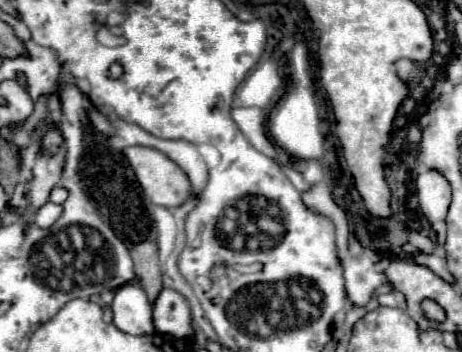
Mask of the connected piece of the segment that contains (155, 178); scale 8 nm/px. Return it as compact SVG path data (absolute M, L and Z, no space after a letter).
M126 147L122 151L144 191L144 195L162 207L178 207L192 191L190 181L174 161L164 153L148 147Z

